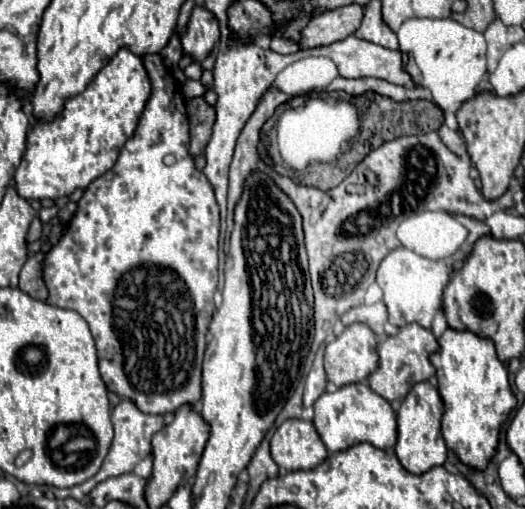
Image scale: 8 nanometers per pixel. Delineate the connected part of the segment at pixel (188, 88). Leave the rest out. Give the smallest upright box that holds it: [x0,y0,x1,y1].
[182,80,208,98]

